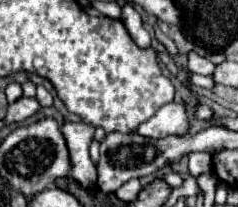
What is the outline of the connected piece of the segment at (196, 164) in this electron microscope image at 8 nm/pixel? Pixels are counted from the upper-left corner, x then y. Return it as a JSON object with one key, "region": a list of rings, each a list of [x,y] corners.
{"region":[[[191,153],[191,169],[189,173],[193,177],[199,177],[201,173],[211,171],[211,155],[201,155],[201,153]]]}

